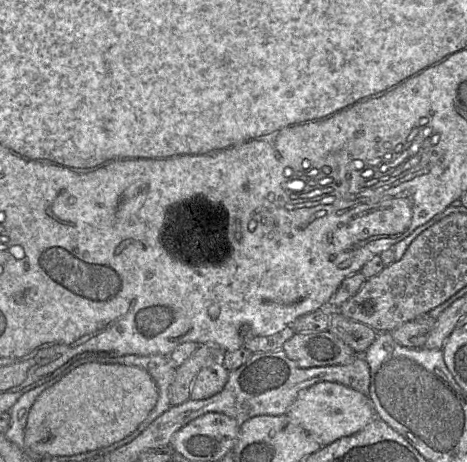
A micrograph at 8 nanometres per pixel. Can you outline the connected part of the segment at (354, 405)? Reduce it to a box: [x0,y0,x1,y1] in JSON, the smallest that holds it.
[286,381,376,446]

